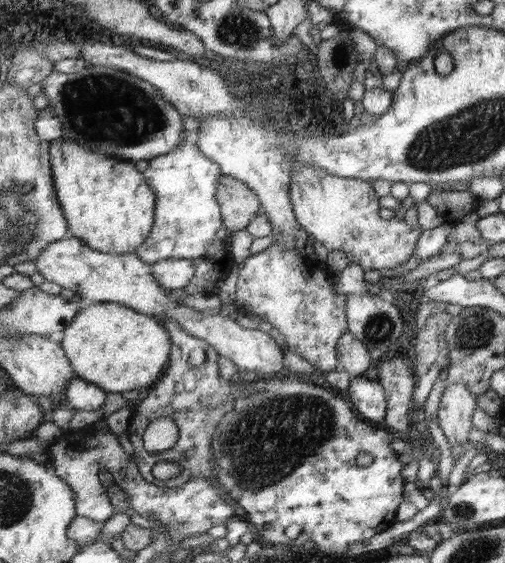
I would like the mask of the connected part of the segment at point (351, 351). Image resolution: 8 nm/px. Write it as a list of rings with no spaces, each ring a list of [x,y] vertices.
[[[350,331],[346,332],[338,342],[339,369],[346,370],[354,377],[364,376],[372,368],[372,354],[368,345],[356,338]]]

